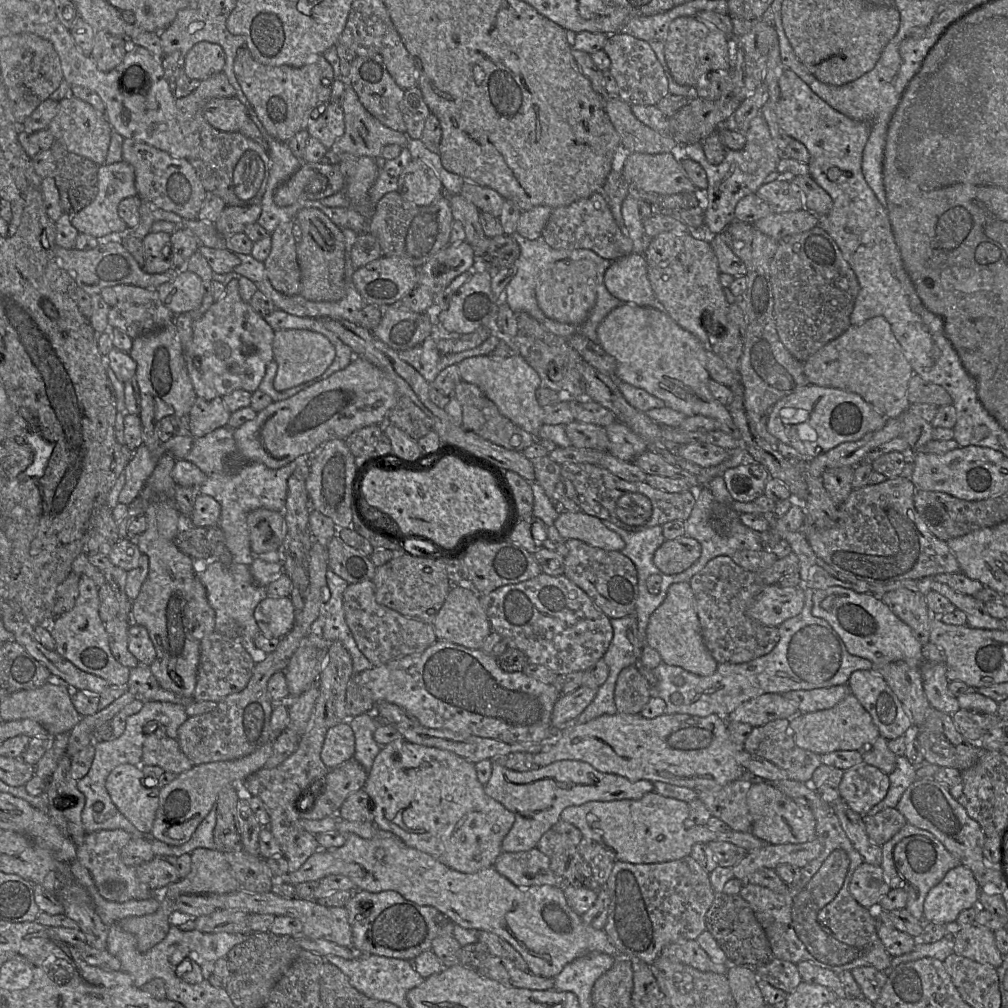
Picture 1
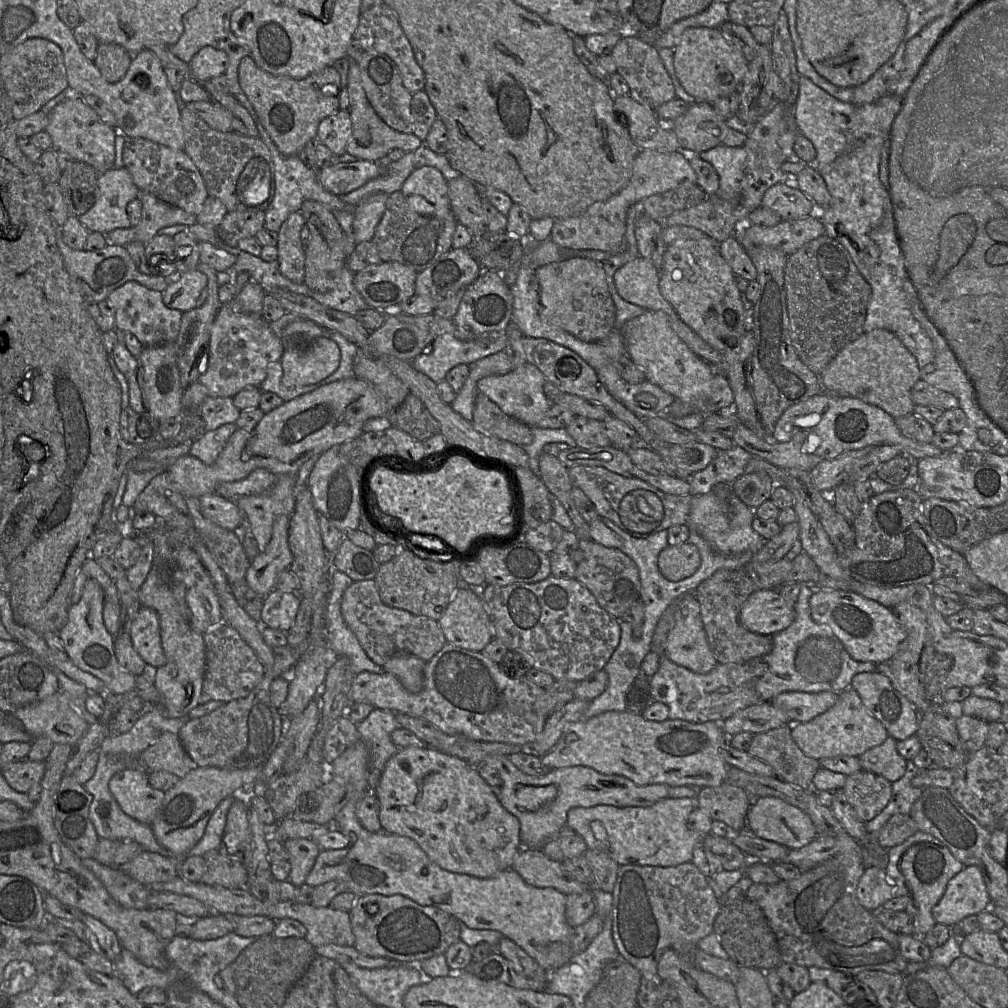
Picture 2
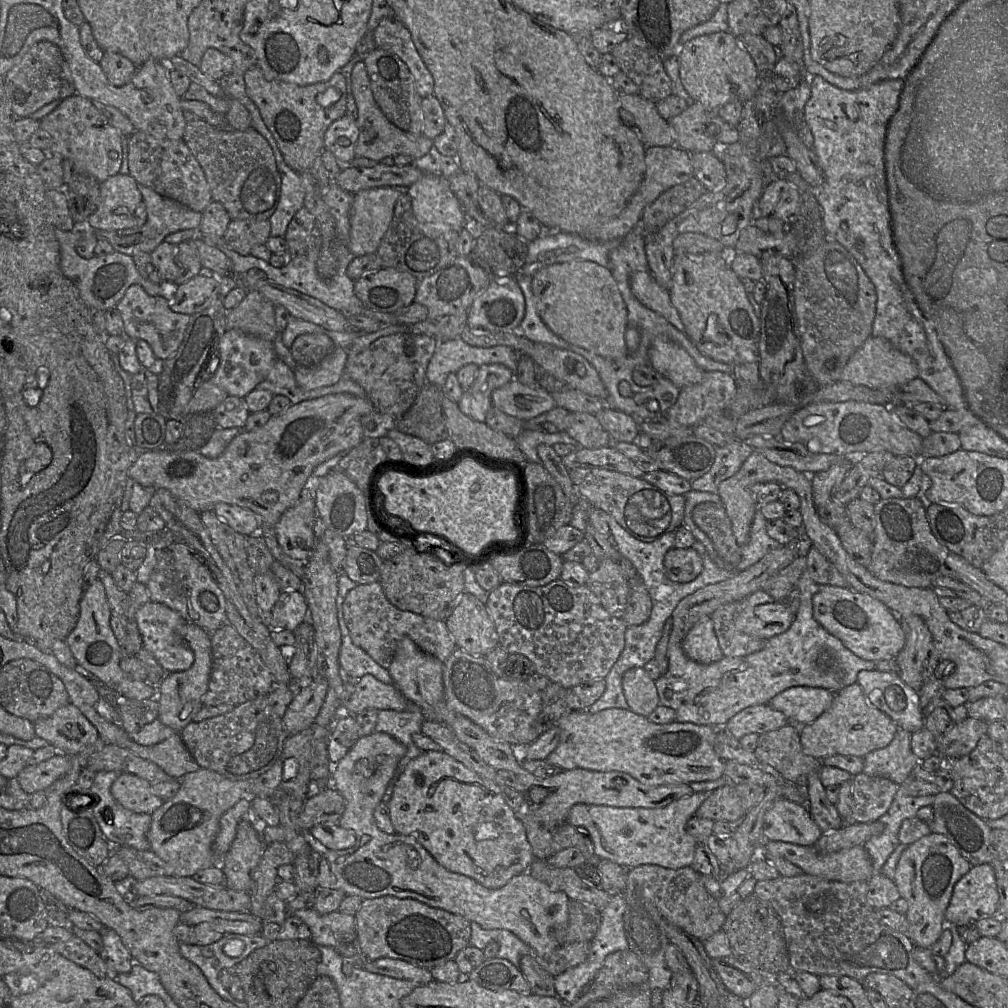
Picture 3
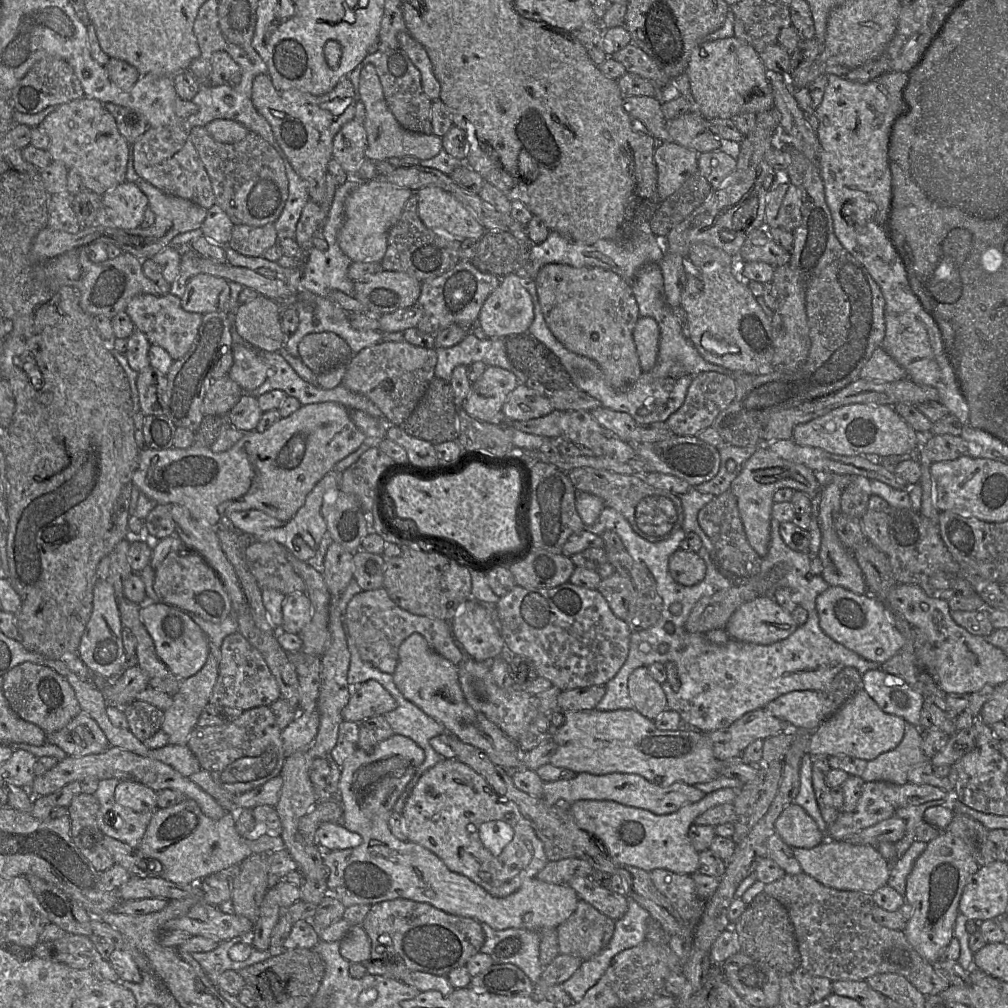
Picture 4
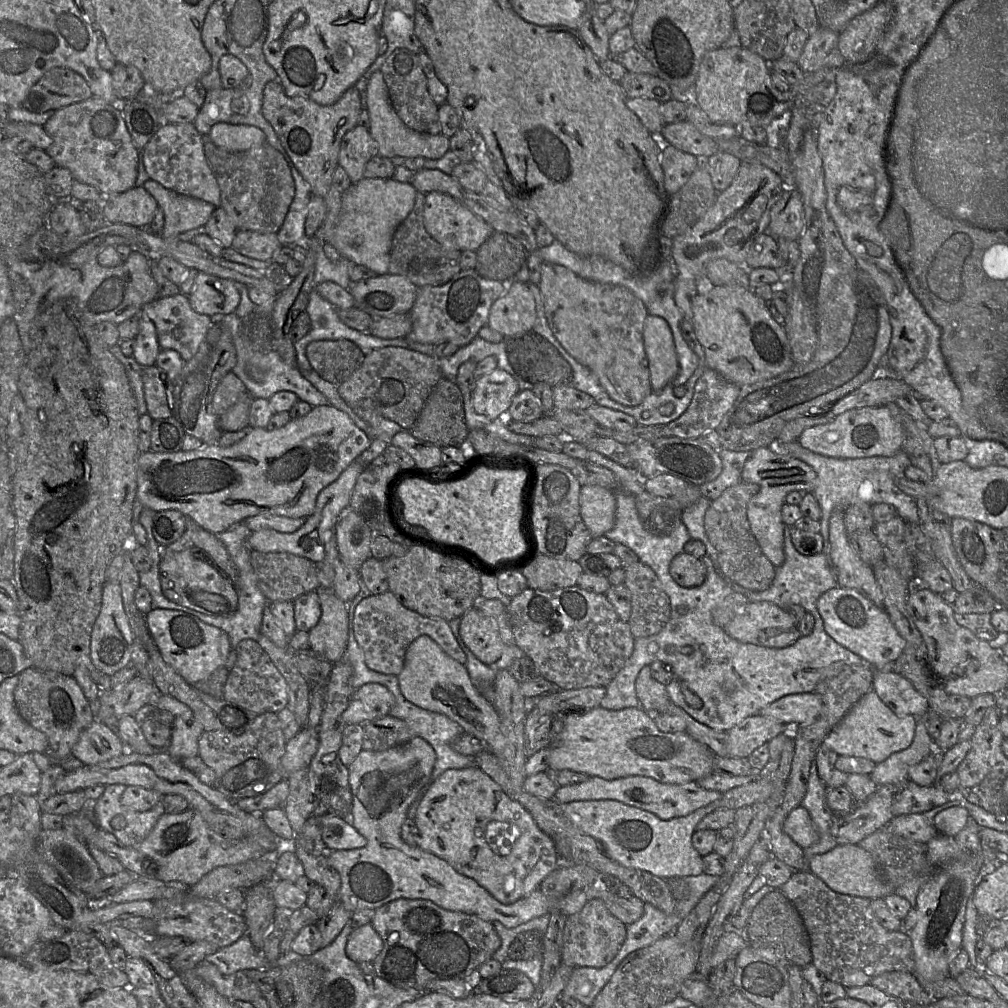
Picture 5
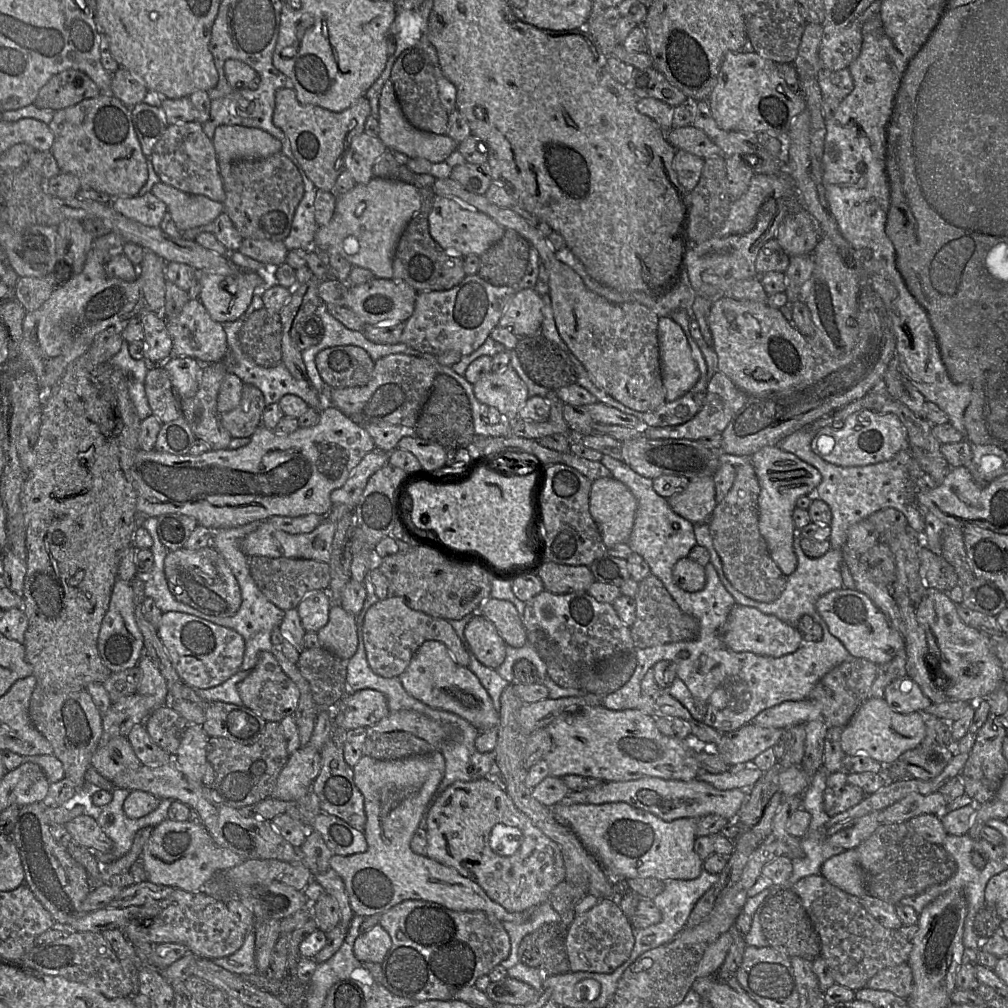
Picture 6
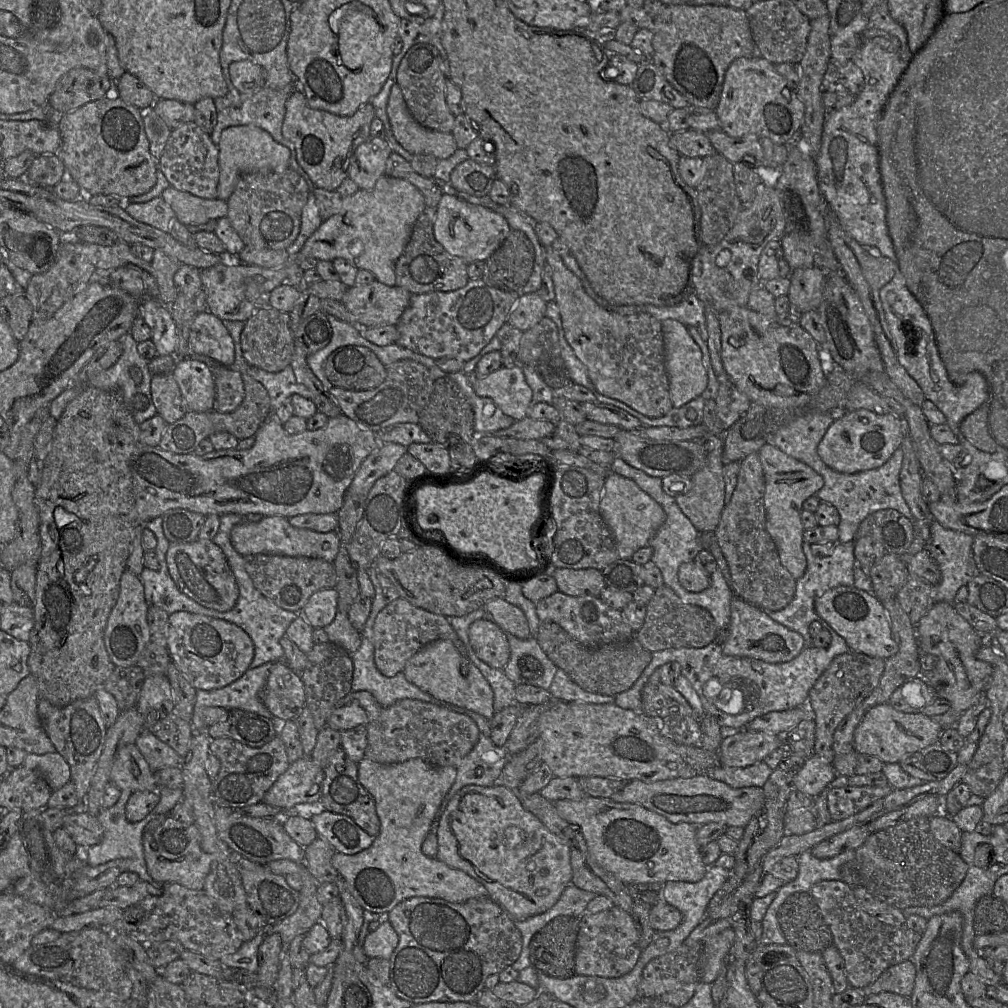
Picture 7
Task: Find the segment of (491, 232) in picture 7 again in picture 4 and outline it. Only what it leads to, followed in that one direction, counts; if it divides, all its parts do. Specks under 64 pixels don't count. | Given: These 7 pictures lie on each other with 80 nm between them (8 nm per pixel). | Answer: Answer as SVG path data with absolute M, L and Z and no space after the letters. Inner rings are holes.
M427 186L414 193L419 217L432 231L459 241L478 241L486 233L473 213L449 192Z

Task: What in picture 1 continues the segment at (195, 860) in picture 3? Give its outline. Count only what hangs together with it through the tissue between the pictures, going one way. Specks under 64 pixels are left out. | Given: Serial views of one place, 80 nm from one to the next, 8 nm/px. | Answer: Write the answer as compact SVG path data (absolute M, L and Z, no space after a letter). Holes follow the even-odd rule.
M286 702L274 703L270 720L272 742L235 760L194 765L190 770L178 774L173 781L161 787L159 789L159 806L150 831L152 835L157 840L172 846L186 843L210 810L215 807L218 794L222 788L228 785L239 785L248 776L264 767L272 754L275 738L288 727L288 724L289 713Z

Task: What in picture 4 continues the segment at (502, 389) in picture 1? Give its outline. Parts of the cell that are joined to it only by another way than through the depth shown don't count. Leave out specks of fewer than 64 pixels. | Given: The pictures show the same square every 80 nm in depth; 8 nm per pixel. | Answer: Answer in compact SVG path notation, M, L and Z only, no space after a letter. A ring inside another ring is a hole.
M519 383L507 396L502 406L501 418L497 421L527 421L545 416L553 410L548 396L539 395L525 384Z

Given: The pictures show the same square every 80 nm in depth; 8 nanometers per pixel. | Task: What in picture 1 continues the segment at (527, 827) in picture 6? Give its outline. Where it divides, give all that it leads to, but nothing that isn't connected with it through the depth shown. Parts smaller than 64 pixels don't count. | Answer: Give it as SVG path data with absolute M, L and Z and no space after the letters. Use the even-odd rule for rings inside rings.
M405 739L396 740L382 746L382 749L376 756L373 765L367 774L367 779L363 790L369 795L370 799L372 800L372 813L374 816L373 823L379 829L395 834L406 845L421 852L425 852L447 867L462 873L476 873L481 869L493 867L497 857L501 853L503 853L501 848L502 841L511 830L515 821L515 816L511 811L507 810L502 804L489 797L485 793L484 785L482 785L477 778L475 764L450 751L435 747L418 745L415 743L411 743Z

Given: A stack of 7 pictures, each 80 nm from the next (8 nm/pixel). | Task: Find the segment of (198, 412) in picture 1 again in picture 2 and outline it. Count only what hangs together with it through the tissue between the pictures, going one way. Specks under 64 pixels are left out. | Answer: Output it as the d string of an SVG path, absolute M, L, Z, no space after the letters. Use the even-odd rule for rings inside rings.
M208 397L198 407L198 411L205 422L207 432L225 424L235 423L241 413L230 397Z

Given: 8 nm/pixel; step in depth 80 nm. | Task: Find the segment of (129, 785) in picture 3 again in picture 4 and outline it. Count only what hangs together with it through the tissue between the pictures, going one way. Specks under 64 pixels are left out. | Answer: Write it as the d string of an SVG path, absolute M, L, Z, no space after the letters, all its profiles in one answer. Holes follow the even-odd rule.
M120 780L115 789L115 800L139 813L157 808L157 792L135 780Z

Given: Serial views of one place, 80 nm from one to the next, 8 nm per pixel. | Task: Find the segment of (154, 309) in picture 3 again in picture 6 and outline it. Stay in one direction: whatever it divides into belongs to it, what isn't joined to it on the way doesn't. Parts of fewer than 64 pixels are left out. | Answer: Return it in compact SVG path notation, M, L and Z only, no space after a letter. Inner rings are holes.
M189 299L178 317L166 319L166 327L172 340L171 356L215 363L225 360L228 354L227 337L222 324L214 321L197 299Z

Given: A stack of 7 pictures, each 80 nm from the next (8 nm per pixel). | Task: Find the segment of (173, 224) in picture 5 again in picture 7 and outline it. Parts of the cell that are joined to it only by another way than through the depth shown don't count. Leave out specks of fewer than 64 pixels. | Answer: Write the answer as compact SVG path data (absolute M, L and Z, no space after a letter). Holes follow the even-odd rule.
M171 185L160 197L173 209L176 219L185 226L204 224L227 216L227 202L219 198L201 198Z

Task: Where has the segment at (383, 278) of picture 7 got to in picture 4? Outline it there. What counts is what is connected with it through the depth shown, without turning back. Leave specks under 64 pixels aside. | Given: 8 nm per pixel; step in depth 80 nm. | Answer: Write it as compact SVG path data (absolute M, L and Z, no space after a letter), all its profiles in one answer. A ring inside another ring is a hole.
M377 179L361 183L345 201L344 222L338 233L342 251L353 262L381 263L387 250L389 230L398 222L413 193L408 188Z

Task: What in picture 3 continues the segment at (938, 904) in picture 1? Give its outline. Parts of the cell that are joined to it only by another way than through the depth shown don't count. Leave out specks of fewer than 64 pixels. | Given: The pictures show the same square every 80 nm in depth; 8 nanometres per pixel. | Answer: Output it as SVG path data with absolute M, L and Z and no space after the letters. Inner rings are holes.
M989 864L973 866L955 885L945 912L947 925L957 927L986 917L996 917L999 911L994 868Z

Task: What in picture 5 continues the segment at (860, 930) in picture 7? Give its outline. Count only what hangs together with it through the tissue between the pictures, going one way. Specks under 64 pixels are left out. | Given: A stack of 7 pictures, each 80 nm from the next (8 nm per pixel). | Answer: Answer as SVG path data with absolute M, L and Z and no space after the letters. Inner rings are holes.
M808 870L794 871L780 890L799 912L810 940L812 963L827 980L844 988L863 986L884 972L905 971L915 974L915 960L909 933L889 931L875 917L871 899L841 894L830 889Z

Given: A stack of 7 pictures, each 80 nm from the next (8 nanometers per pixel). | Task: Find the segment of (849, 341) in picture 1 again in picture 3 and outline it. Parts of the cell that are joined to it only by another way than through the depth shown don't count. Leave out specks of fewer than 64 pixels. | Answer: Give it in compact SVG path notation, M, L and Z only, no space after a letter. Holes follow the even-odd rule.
M869 337L849 358L842 369L840 380L870 388L900 386L918 377L915 361L896 349L882 337Z

